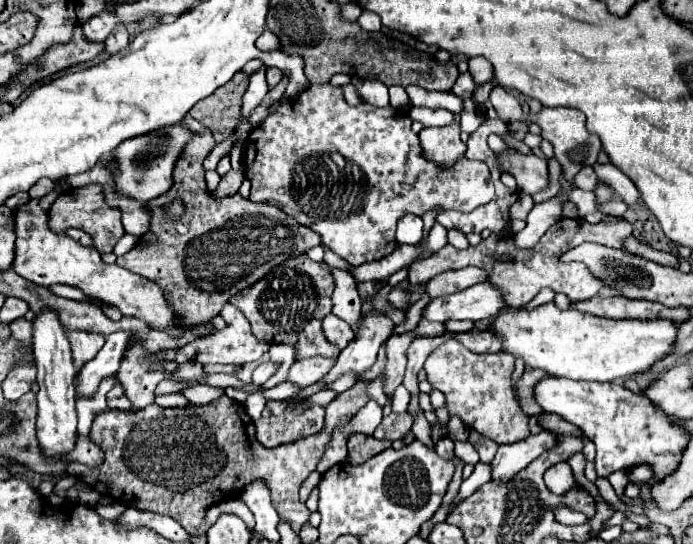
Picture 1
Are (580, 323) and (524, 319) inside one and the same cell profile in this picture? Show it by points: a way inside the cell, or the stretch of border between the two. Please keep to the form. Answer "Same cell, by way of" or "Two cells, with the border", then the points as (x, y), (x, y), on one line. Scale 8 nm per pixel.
Same cell, by way of (543, 322)

